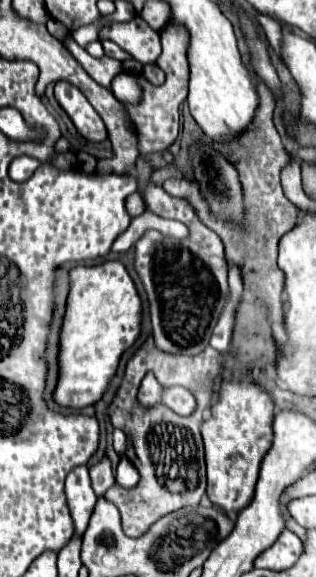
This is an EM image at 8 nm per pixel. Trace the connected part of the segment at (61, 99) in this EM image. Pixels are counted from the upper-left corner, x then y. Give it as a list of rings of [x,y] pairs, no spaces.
[[[69,81],[55,83],[55,99],[87,141],[99,143],[107,139],[107,129],[103,119],[75,85],[71,85]]]

